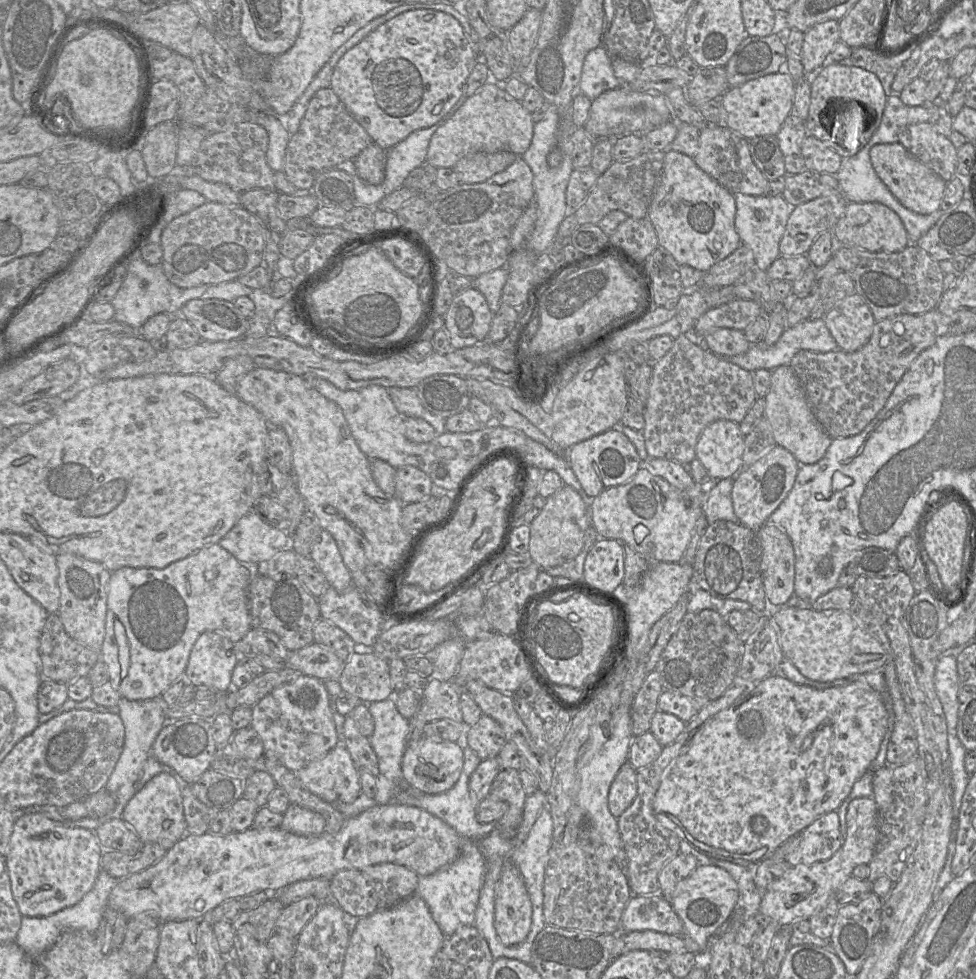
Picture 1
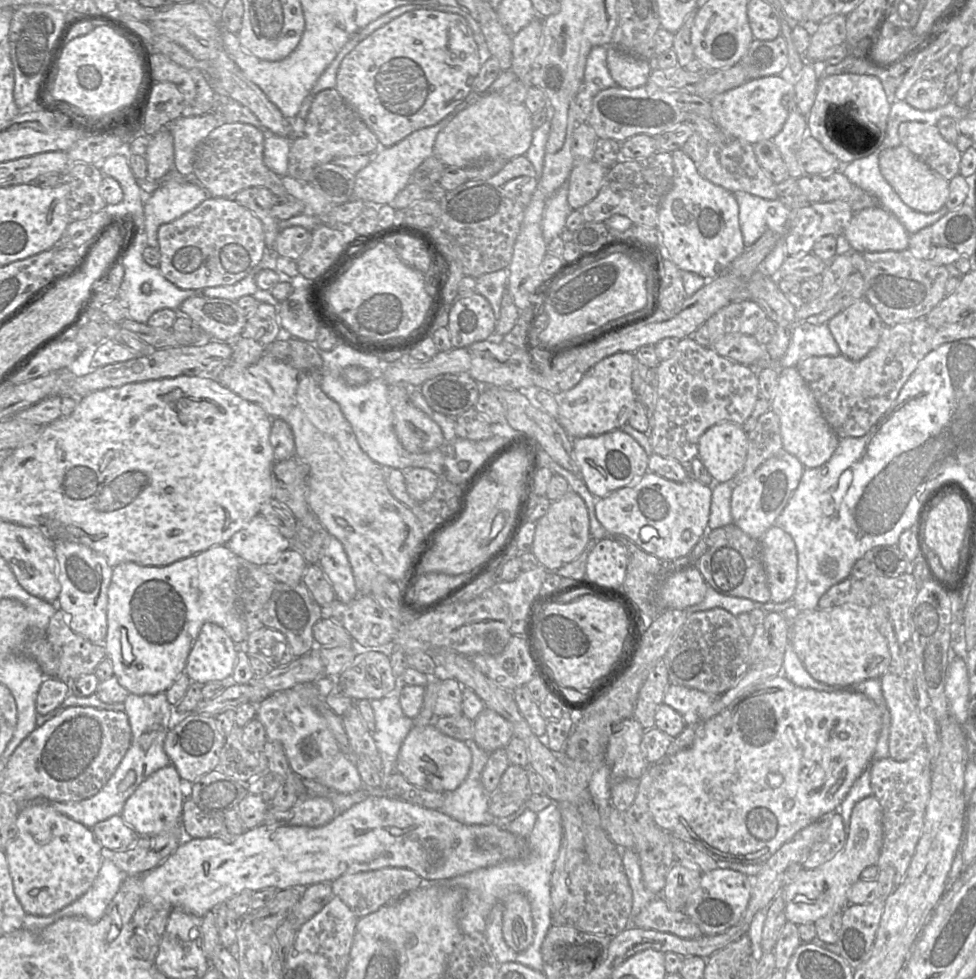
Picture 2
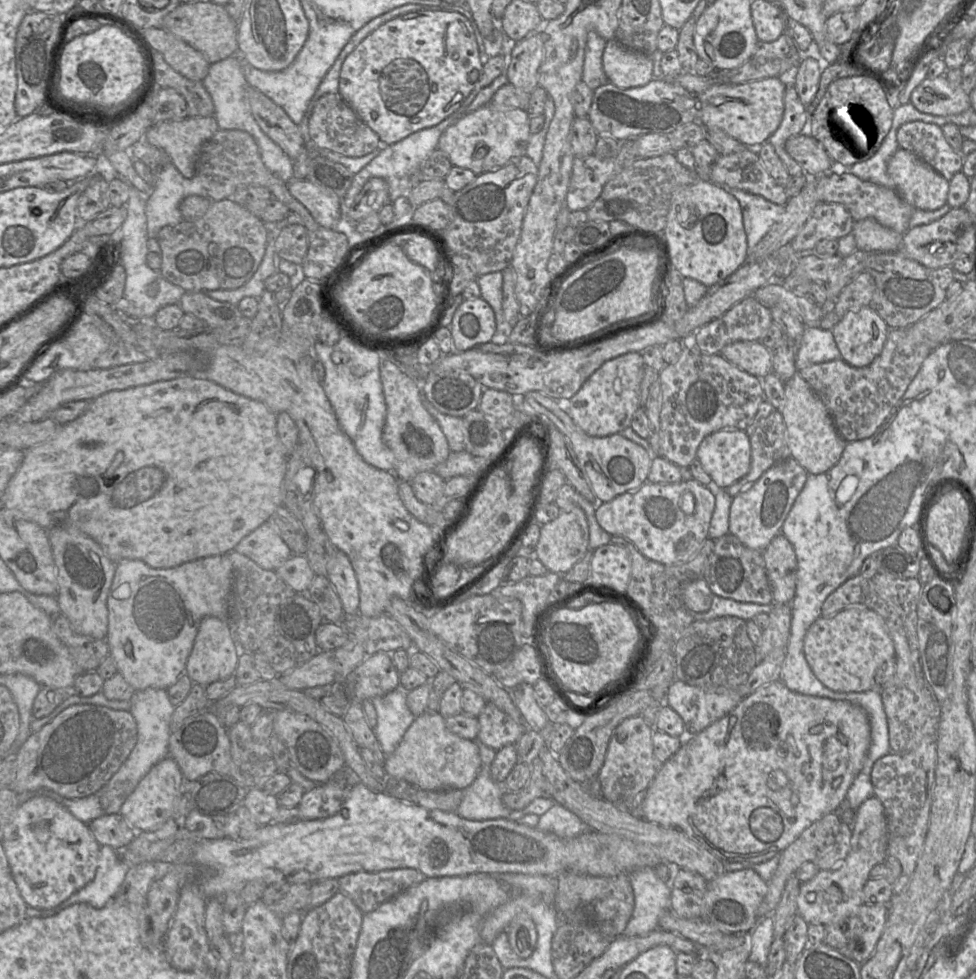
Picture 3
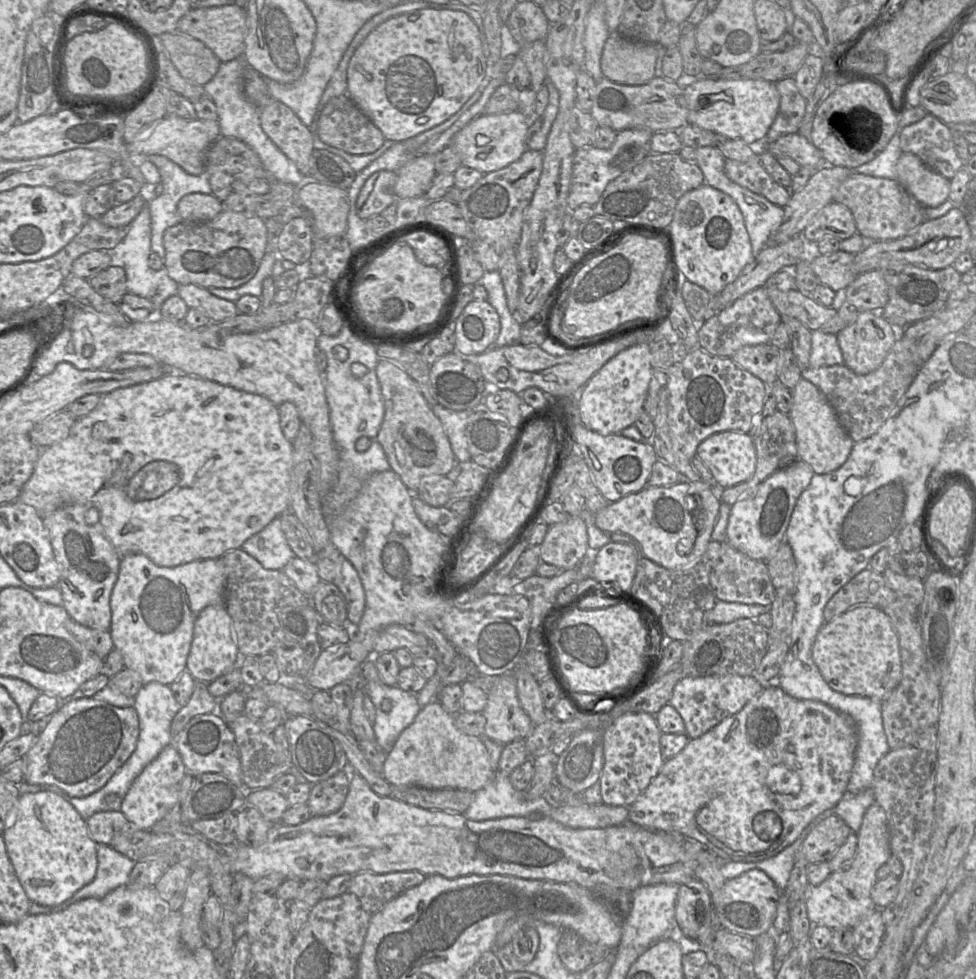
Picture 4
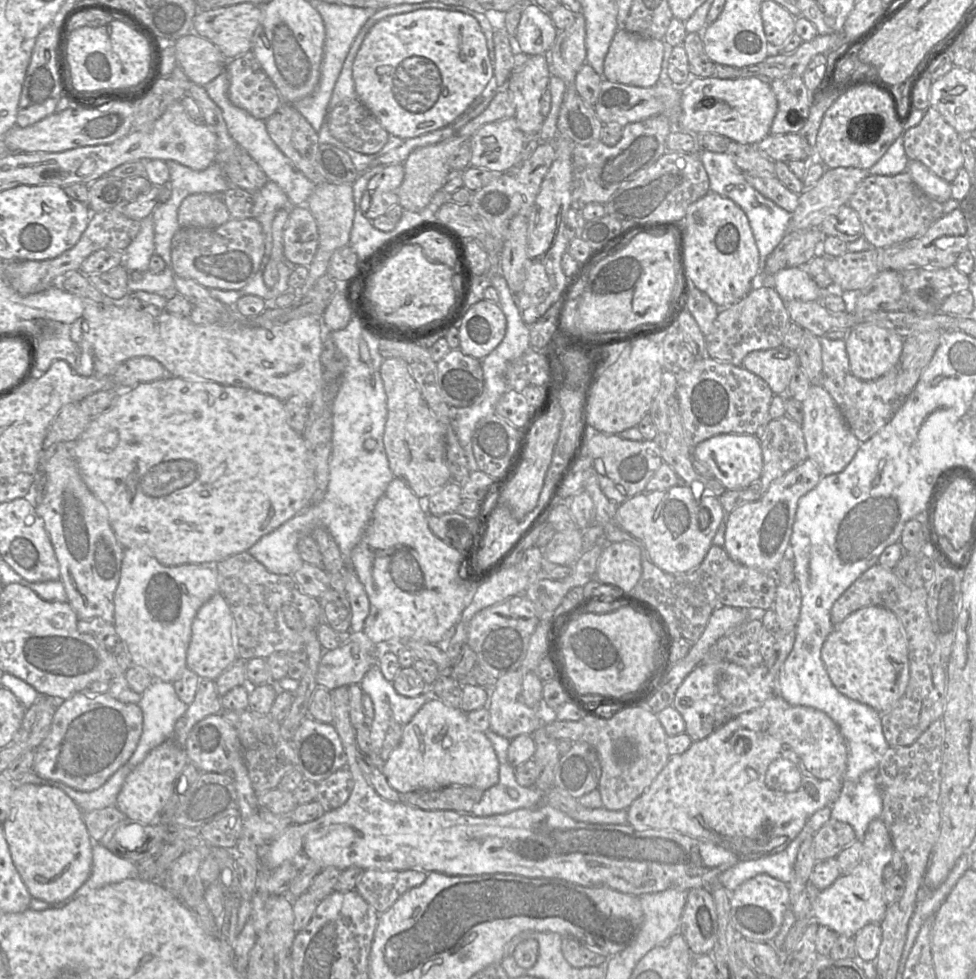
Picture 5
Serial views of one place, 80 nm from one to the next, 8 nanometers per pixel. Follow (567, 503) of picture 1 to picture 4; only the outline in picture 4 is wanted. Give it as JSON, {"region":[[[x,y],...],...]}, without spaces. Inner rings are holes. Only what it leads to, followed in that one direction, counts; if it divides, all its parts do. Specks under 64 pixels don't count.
{"region":[[[580,516],[550,525],[540,546],[543,562],[564,570],[576,567],[588,549],[587,525]]]}

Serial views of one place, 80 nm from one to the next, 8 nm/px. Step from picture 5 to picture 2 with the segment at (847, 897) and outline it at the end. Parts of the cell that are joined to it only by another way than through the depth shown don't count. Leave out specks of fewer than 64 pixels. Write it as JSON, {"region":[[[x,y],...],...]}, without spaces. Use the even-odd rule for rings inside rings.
{"region":[[[873,794],[857,802],[851,813],[846,843],[831,860],[814,869],[803,869],[790,883],[783,886],[787,921],[796,925],[815,922],[830,913],[843,911],[849,904],[847,892],[860,880],[861,872],[876,865],[883,842],[882,808]]]}

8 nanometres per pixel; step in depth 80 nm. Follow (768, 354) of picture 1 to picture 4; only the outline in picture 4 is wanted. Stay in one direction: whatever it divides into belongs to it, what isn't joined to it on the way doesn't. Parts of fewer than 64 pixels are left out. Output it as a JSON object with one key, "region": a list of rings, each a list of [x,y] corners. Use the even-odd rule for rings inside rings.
{"region":[[[819,329],[811,331],[809,366],[820,368],[842,364],[844,364],[844,358],[837,336],[831,333],[823,333]]]}

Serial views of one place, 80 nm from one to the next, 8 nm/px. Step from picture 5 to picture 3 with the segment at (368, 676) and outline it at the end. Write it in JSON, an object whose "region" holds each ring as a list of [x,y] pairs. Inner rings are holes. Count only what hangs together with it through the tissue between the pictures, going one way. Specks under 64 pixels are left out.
{"region":[[[398,687],[384,696],[371,699],[377,713],[375,736],[383,753],[388,756],[398,746],[415,719],[406,703],[406,692]]]}

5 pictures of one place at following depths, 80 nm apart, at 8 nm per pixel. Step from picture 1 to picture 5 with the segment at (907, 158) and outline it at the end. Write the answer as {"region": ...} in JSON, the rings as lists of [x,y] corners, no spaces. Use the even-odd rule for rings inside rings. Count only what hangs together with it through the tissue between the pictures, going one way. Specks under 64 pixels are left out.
{"region":[[[909,160],[906,171],[915,185],[931,199],[944,203],[951,198],[951,183],[935,175],[923,163]]]}

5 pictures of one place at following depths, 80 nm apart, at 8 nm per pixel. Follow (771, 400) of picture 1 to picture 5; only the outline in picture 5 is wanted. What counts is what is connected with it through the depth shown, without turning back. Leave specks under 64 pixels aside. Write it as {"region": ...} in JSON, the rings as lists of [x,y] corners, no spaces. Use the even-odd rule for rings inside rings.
{"region":[[[810,385],[802,401],[804,416],[803,431],[808,459],[818,467],[822,476],[837,474],[852,461],[861,442],[847,425],[838,405],[821,385]]]}

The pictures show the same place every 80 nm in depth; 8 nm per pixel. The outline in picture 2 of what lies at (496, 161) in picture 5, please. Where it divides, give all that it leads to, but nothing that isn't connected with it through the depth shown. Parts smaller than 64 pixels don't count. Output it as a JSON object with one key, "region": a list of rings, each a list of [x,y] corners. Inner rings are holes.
{"region":[[[486,92],[459,112],[437,135],[433,155],[445,166],[466,168],[486,159],[510,160],[525,155],[531,141],[531,113],[524,104],[506,101],[498,92]]]}

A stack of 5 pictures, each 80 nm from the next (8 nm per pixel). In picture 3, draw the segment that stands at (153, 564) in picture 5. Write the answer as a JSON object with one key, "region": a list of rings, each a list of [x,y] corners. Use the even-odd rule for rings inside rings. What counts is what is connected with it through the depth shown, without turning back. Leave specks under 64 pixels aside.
{"region":[[[229,553],[209,556],[171,568],[154,568],[141,560],[122,560],[116,570],[107,598],[110,656],[118,672],[136,690],[168,689],[185,672],[201,620],[216,617],[229,621],[232,564]]]}

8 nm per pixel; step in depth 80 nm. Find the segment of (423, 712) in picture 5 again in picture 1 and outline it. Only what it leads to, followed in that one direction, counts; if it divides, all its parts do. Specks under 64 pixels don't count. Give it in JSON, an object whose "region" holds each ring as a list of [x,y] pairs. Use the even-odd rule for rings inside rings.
{"region":[[[423,736],[405,748],[401,770],[403,781],[424,794],[440,794],[458,781],[464,765],[464,751],[456,742],[434,742]]]}

